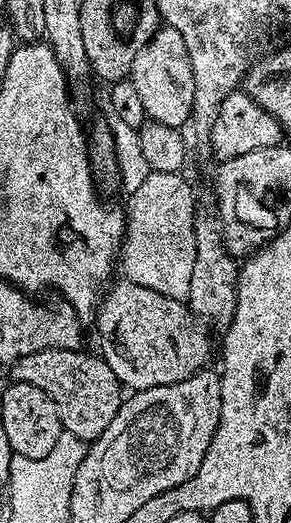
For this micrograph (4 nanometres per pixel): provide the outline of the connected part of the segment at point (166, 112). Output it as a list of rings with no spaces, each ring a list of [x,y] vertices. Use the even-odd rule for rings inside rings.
[[[165,25],[135,55],[131,79],[139,96],[148,120],[167,123],[167,127],[181,129],[192,118],[195,99],[195,75],[191,75],[191,59],[183,35],[175,27]]]

